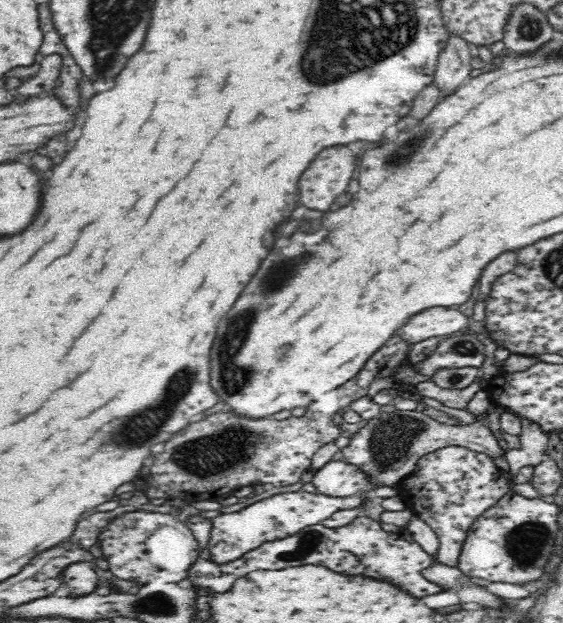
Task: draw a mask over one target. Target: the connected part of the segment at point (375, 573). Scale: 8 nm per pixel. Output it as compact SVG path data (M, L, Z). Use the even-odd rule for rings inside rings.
M192 514L187 517L186 525L194 534L198 544L198 553L195 562L188 569L187 579L197 587L210 587L218 593L224 593L232 587L232 583L250 571L256 569L288 569L288 567L300 567L300 565L324 565L336 573L342 575L366 575L372 579L386 579L388 583L404 589L410 595L426 597L440 591L440 586L429 582L424 578L423 569L432 565L432 556L424 552L424 549L415 538L404 539L396 532L386 532L376 522L368 517L357 517L347 526L338 529L328 529L320 525L310 525L298 531L296 535L290 535L286 539L276 539L260 545L258 549L246 553L242 559L236 559L236 565L216 565L210 561L208 546L212 522L210 518L200 514Z

